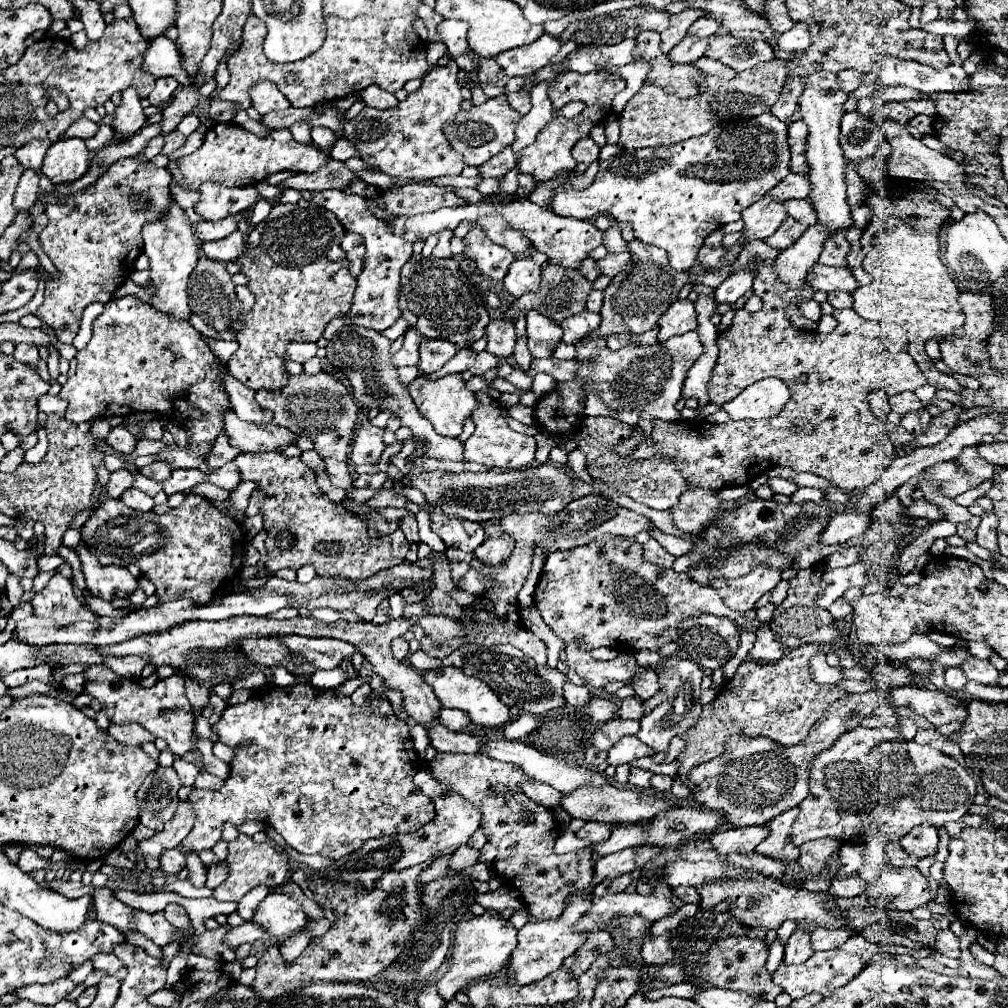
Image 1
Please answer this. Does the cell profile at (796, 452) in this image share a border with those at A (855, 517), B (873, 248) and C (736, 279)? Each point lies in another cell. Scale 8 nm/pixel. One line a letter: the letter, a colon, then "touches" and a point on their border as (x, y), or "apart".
A: touches (871, 484)
B: touches (907, 348)
C: touches (754, 272)

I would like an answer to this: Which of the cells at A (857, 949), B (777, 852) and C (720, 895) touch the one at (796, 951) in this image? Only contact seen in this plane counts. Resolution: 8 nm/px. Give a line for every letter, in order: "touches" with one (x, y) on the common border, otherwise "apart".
A: touches (799, 963)
B: apart
C: touches (804, 929)

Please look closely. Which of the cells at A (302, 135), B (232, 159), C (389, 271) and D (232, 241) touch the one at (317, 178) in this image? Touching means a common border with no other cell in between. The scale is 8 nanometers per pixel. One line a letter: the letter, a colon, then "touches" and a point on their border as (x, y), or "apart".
A: apart
B: touches (317, 169)
C: touches (321, 190)
D: apart

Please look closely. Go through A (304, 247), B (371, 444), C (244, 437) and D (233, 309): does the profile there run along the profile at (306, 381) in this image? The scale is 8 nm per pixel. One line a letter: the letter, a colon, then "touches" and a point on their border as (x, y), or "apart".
A: touches (275, 390)
B: touches (351, 443)
C: touches (285, 428)
D: apart

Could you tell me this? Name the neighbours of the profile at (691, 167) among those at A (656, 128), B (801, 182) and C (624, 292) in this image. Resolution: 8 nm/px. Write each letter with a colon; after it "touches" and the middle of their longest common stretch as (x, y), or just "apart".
A: touches (697, 135)
B: touches (777, 183)
C: touches (664, 251)

